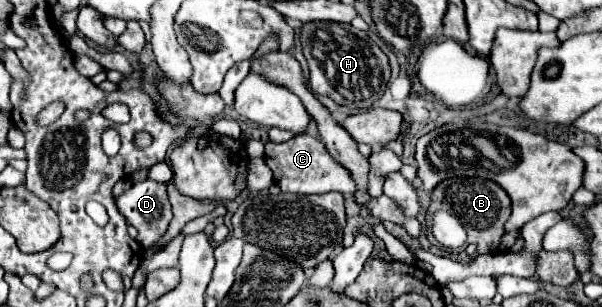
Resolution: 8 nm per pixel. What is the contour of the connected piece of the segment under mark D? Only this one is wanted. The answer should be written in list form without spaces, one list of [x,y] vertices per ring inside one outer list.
[[[149,178],[123,192],[117,198],[117,208],[127,218],[127,224],[137,228],[137,242],[145,248],[153,246],[165,236],[173,218],[167,184]]]

